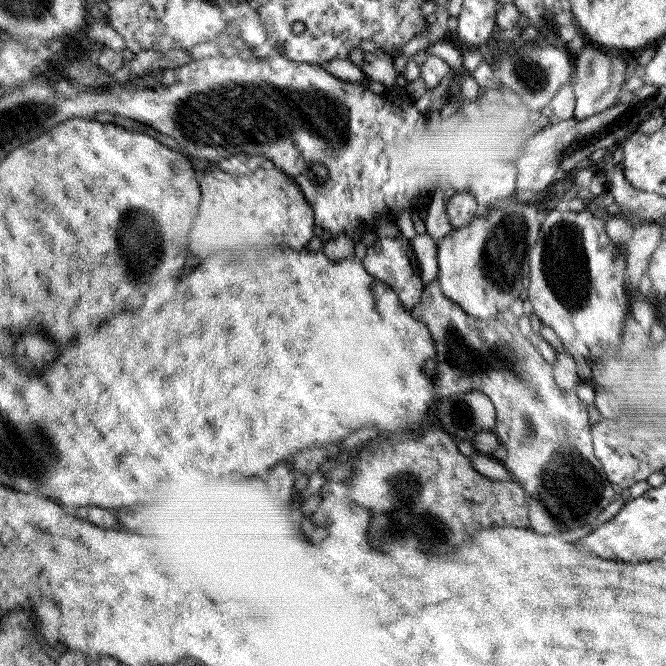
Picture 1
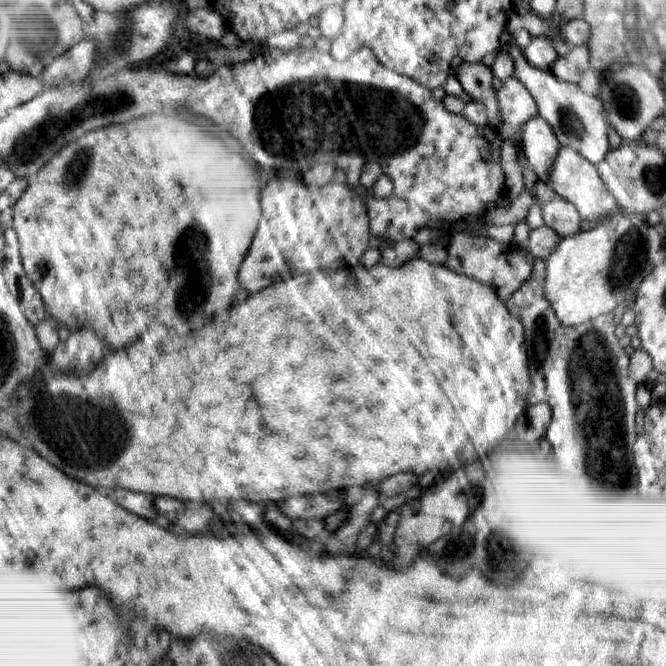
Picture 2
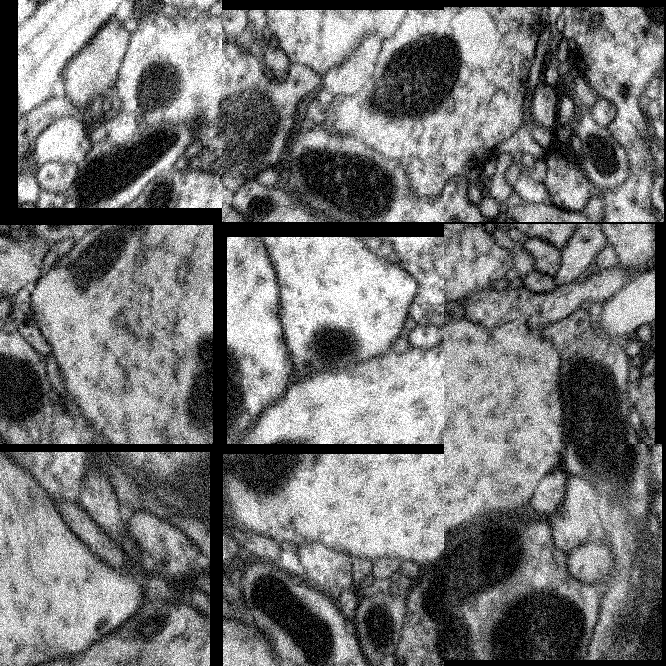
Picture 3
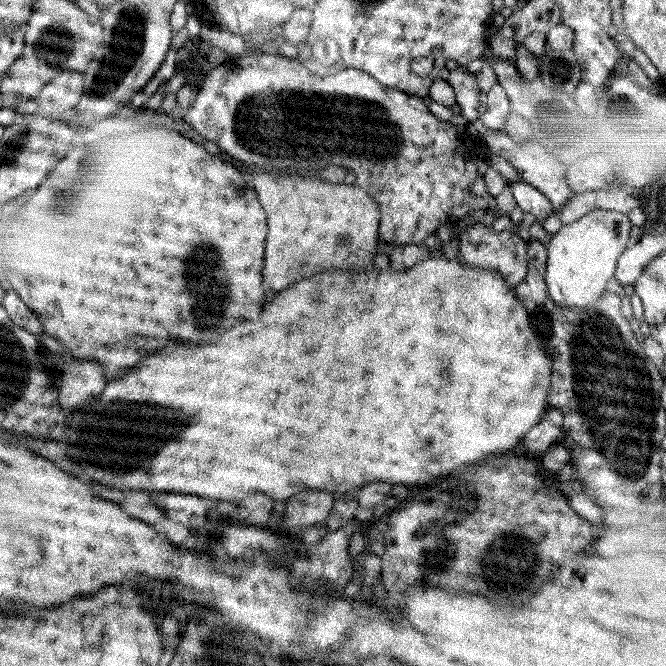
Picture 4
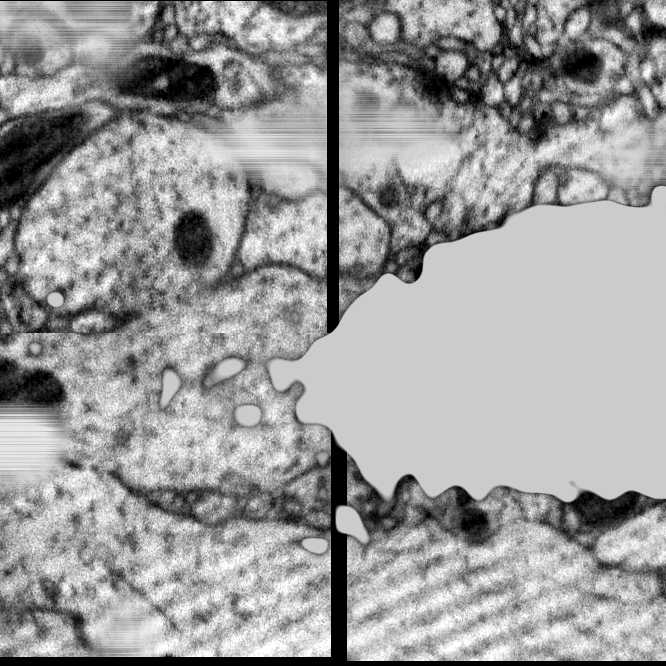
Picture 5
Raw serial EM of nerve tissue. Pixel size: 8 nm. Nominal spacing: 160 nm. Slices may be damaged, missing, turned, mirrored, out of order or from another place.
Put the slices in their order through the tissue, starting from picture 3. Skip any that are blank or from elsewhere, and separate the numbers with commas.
3, 4, 2, 1, 5

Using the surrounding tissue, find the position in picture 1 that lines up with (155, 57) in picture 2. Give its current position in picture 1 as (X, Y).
(67, 70)

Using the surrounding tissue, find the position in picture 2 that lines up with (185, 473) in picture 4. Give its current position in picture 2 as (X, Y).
(163, 474)

